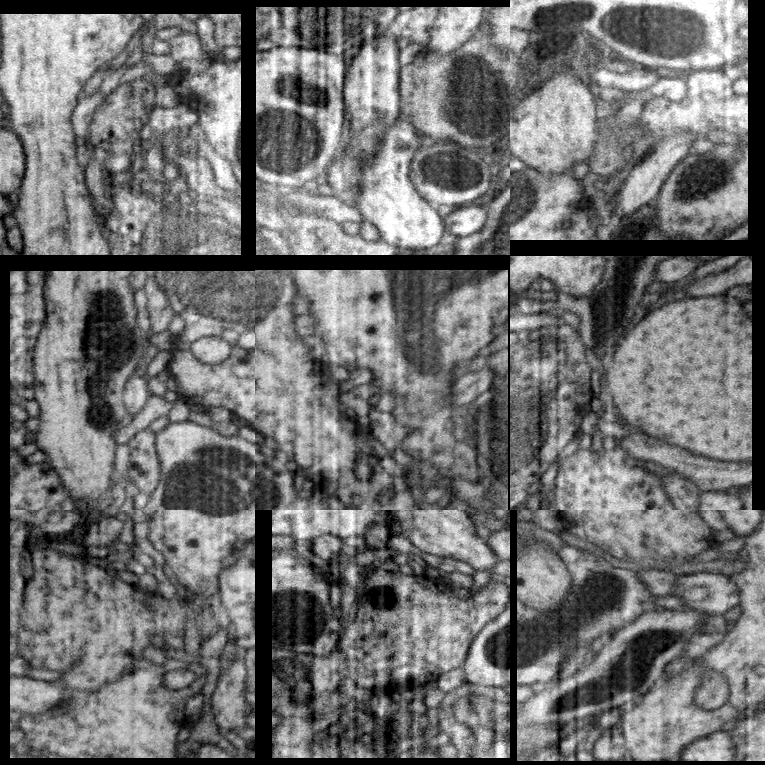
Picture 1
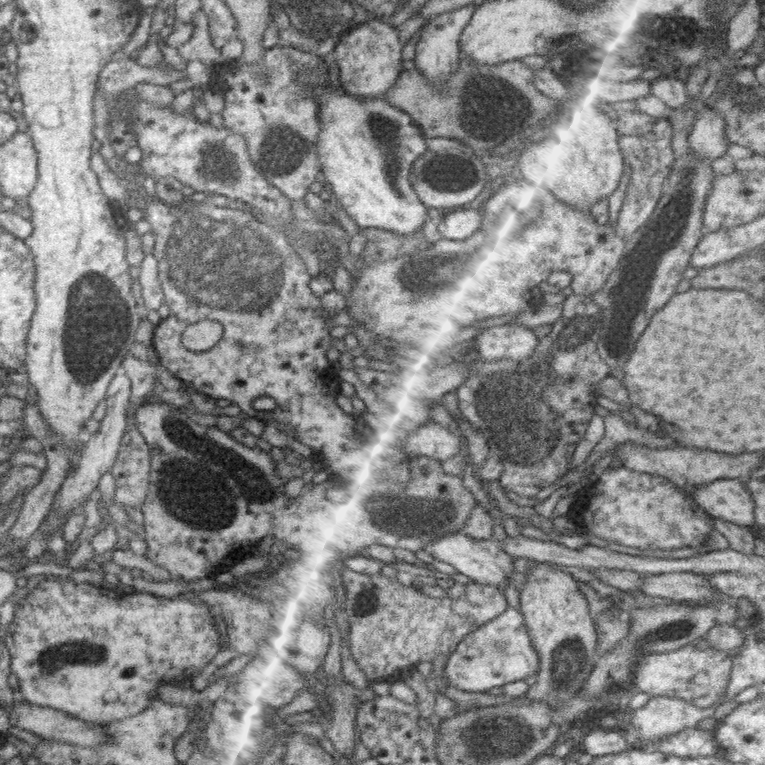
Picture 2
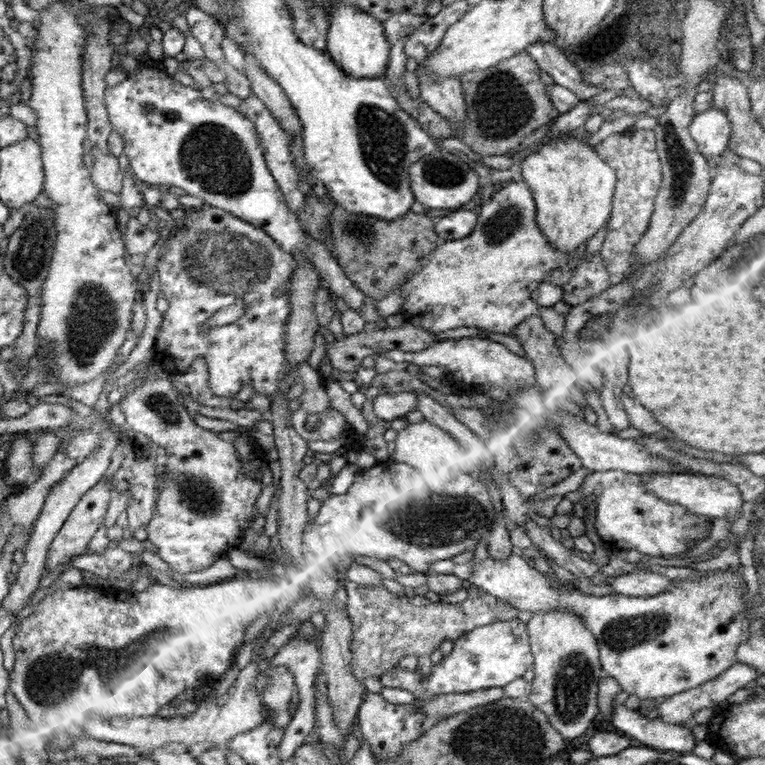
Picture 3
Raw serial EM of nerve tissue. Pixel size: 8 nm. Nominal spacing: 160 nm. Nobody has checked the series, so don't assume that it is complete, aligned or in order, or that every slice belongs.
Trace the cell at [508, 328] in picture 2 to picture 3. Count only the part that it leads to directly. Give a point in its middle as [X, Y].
[474, 361]

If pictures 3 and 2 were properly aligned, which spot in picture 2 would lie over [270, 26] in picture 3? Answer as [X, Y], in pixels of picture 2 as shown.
[273, 29]

